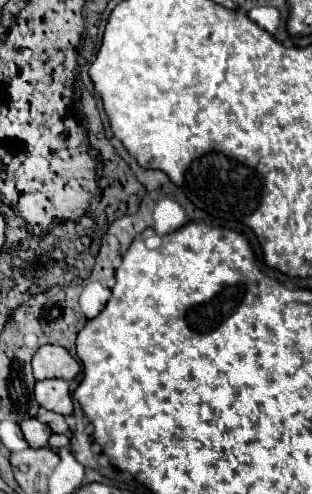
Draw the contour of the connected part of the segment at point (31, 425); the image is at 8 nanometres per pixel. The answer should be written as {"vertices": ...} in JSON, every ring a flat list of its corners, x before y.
{"vertices":[[26,419,26,421,22,421,20,429,22,429,24,439,28,441,30,447,46,447,48,445,50,429,46,429,46,425,42,425,38,419]]}

